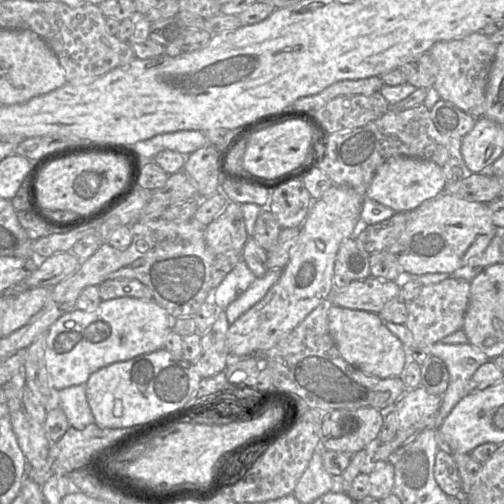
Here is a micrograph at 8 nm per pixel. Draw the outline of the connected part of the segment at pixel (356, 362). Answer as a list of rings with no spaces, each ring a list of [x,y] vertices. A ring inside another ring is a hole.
[[[332,305],[328,311],[330,334],[342,358],[361,371],[379,377],[399,377],[404,369],[405,346],[373,312]]]

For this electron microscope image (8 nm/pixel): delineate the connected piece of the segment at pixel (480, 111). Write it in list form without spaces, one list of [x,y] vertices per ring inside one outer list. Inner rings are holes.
[[[481,32],[436,42],[427,52],[438,65],[438,74],[433,87],[438,91],[441,99],[452,102],[475,118],[484,116],[485,92],[497,46]]]

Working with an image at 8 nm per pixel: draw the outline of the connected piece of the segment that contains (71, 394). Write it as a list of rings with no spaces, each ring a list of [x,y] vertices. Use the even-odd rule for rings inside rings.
[[[85,385],[70,386],[54,391],[58,399],[58,406],[63,410],[69,426],[83,430],[89,424],[95,423],[89,407]]]

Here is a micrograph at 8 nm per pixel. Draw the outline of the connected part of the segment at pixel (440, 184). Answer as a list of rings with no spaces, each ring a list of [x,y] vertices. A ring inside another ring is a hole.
[[[397,155],[388,158],[377,168],[366,191],[366,197],[395,212],[409,212],[427,199],[442,193],[447,182],[441,167],[432,160]]]

